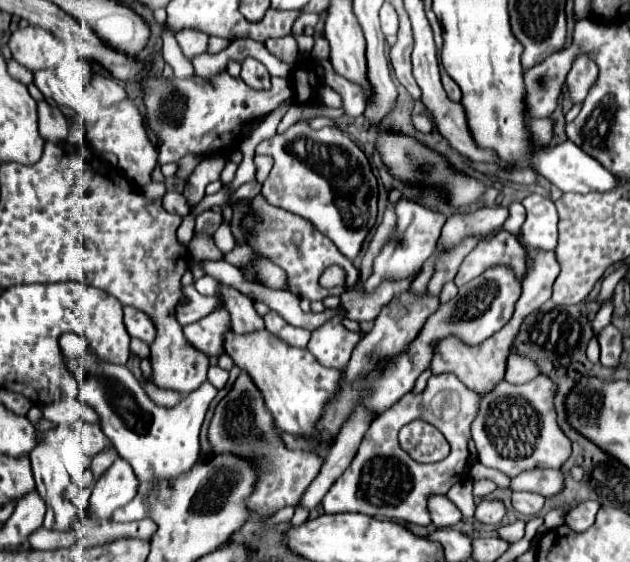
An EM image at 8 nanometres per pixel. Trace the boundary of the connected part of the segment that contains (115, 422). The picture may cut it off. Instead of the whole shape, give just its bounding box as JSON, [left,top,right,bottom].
[60,333,218,523]

